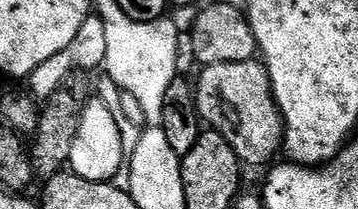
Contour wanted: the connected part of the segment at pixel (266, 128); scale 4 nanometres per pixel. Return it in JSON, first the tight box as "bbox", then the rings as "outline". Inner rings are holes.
{"bbox":[197,61,285,164],"outline":[[[259,61],[245,63],[218,63],[209,65],[200,70],[197,82],[205,91],[217,91],[209,93],[209,97],[227,97],[235,105],[231,107],[235,113],[235,125],[241,125],[241,131],[235,133],[228,145],[235,150],[235,156],[244,164],[267,163],[270,164],[275,154],[280,154],[285,143],[285,128],[283,115],[275,103],[275,94],[271,91],[271,79],[267,75],[267,68]]]}

